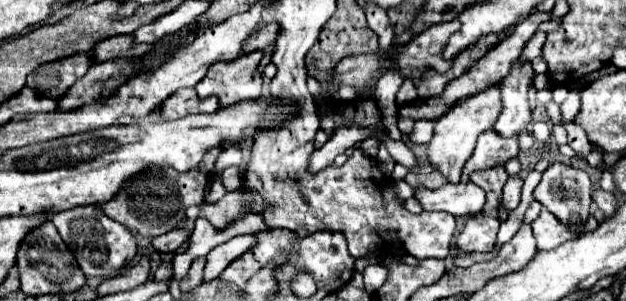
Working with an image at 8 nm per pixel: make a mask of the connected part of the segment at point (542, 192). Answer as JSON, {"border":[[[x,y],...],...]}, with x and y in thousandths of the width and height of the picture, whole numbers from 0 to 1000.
{"border":[[[887,542],[880,548],[861,615],[855,621],[851,635],[851,654],[855,668],[861,668],[867,688],[874,688],[896,741],[903,741],[903,754],[909,754],[909,767],[928,767],[928,754],[938,741],[941,728],[941,681],[944,681],[944,601],[941,601],[941,581],[931,568],[931,561],[919,561],[919,555],[909,555],[909,548],[896,548],[896,542]]]}

